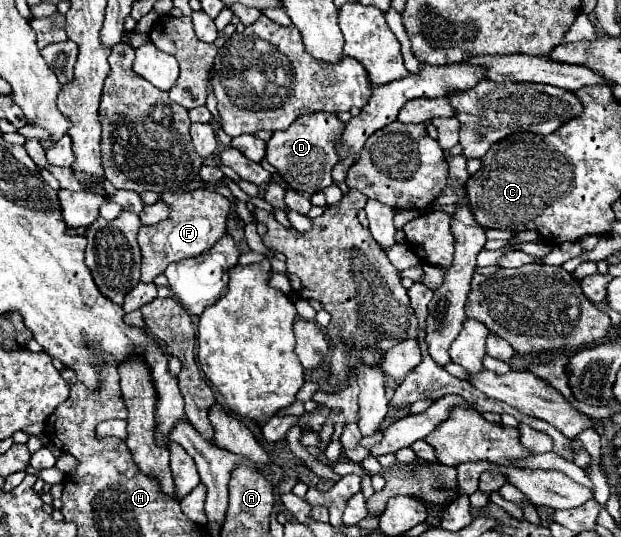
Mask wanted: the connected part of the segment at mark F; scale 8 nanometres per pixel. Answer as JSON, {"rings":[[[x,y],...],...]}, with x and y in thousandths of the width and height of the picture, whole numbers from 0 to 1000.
{"rings":[[[312,354],[264,361],[258,372],[277,384],[277,399],[248,421],[225,421],[222,451],[229,466],[229,525],[245,525],[251,514],[264,510],[267,495],[277,488],[290,488],[338,466],[338,458],[345,458],[345,451],[364,436],[364,402],[370,391],[370,372],[364,365],[341,354]]]}

